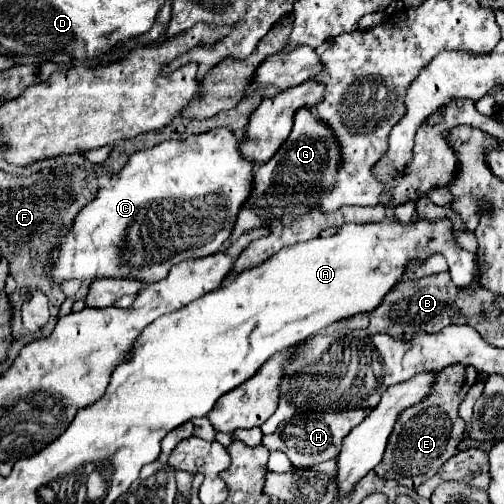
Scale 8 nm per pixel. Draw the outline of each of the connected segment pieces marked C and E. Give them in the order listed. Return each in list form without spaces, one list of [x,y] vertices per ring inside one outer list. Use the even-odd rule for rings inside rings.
[[[215,128],[189,136],[183,142],[169,140],[135,152],[125,168],[111,178],[111,186],[101,188],[95,200],[77,214],[71,232],[63,238],[57,252],[51,252],[57,254],[55,266],[49,268],[51,278],[55,282],[73,278],[83,282],[97,278],[133,278],[147,286],[163,280],[171,266],[183,260],[203,258],[221,250],[233,232],[243,202],[253,190],[253,164],[239,152],[243,138],[243,134],[229,128]]]
[[[455,364],[439,372],[435,376],[431,394],[423,398],[423,402],[417,402],[399,414],[399,422],[395,422],[395,430],[391,432],[387,450],[383,454],[383,460],[375,466],[375,472],[383,476],[391,474],[393,480],[407,488],[415,488],[437,474],[437,470],[457,452],[457,444],[463,438],[465,422],[459,418],[459,404],[475,382],[477,370],[471,366]]]

